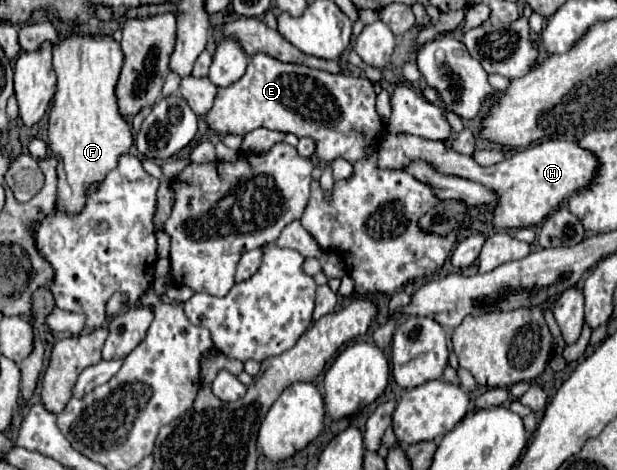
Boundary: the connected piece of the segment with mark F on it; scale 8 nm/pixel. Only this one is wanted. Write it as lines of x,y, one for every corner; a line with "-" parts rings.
74,26
66,30
68,34
58,34
58,42
52,44
58,82
48,120
48,148
58,158
58,208
76,214
86,202
90,184
102,182
116,168
118,158
130,150
134,138
118,112
114,94
124,60
120,44
108,34
82,36

